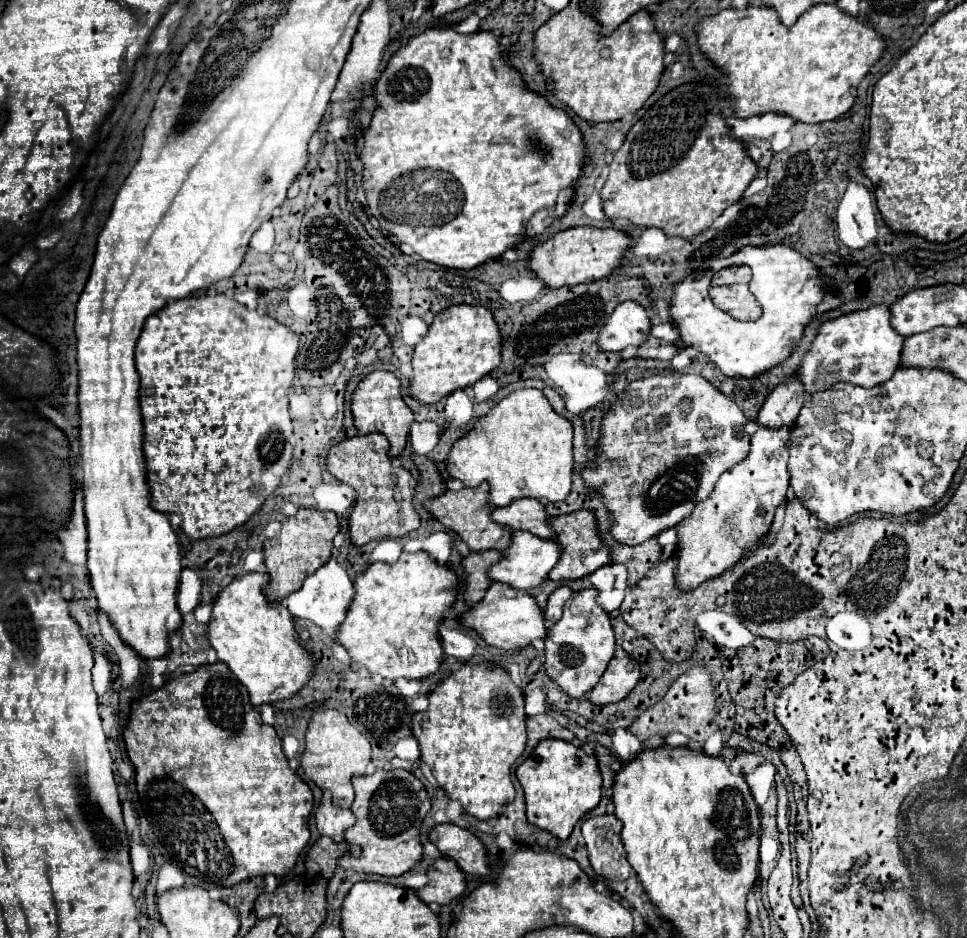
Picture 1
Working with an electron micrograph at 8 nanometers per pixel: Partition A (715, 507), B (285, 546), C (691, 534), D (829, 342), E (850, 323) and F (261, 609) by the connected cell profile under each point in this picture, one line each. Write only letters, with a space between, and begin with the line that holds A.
A C
B
D E
F

